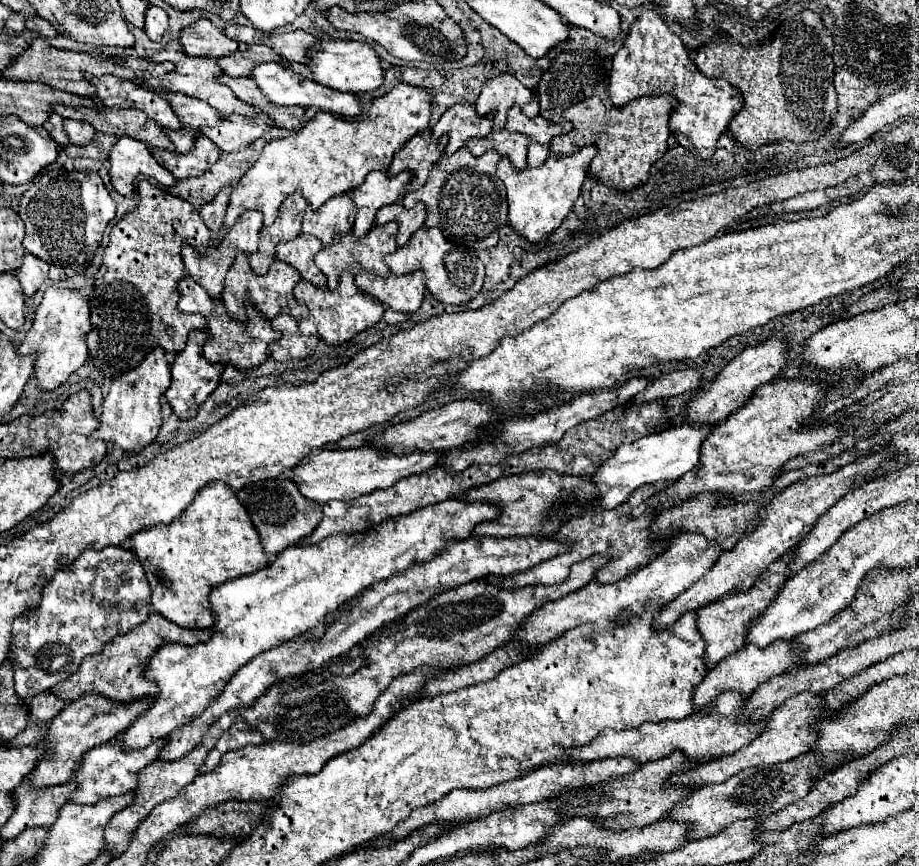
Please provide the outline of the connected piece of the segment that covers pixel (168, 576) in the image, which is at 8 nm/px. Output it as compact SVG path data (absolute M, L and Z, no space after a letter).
M220 480L200 488L194 502L174 522L142 528L130 542L132 552L148 576L152 608L182 628L210 628L214 624L208 610L208 594L212 588L270 564L270 558L260 548L260 538L254 532L248 512L232 488Z

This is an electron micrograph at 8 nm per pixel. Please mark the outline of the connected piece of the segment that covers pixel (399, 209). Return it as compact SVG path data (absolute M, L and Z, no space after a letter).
M418 202L414 208L404 208L402 204L392 204L386 208L378 210L376 216L376 224L386 224L390 220L398 222L398 234L396 234L396 242L398 246L404 246L406 240L424 224L426 218L426 208L422 202Z

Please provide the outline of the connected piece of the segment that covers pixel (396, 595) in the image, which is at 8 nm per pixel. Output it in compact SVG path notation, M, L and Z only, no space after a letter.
M512 536L512 538L466 538L466 540L456 540L450 544L444 552L428 560L426 564L416 564L406 570L406 574L400 576L390 576L374 588L368 588L362 598L356 598L352 602L346 602L346 606L338 614L330 614L326 620L326 632L322 636L300 636L298 640L290 640L282 646L270 648L268 652L262 652L260 656L252 658L248 664L244 664L238 672L234 672L232 680L224 686L224 690L214 698L212 704L206 706L206 710L196 716L194 720L186 722L184 726L178 726L168 738L164 738L164 748L160 750L158 760L178 760L186 752L190 752L204 732L228 710L236 706L248 706L254 702L258 696L262 696L274 682L318 670L322 668L328 660L338 658L346 652L350 652L356 644L366 640L372 632L382 628L384 624L406 616L410 610L422 606L426 600L430 600L436 594L442 594L446 590L458 588L466 582L486 578L486 576L514 576L520 572L530 570L532 566L538 566L544 560L550 560L558 556L560 552L566 552L570 544L562 544L550 538L536 538L536 536Z

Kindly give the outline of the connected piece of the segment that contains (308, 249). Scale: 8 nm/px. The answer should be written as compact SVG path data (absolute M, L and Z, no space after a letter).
M300 234L294 240L278 244L276 256L280 260L286 260L290 266L294 266L304 280L322 288L322 286L326 286L326 276L322 276L322 272L314 264L314 256L320 248L322 248L322 242L316 236Z

